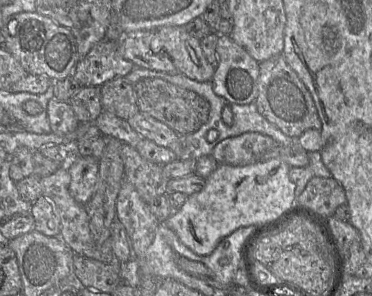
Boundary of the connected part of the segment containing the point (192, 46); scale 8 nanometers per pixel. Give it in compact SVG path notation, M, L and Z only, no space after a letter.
M163 26L156 29L150 49L156 54L162 48L180 74L198 82L211 82L215 68L207 61L200 40L191 36L184 27Z

